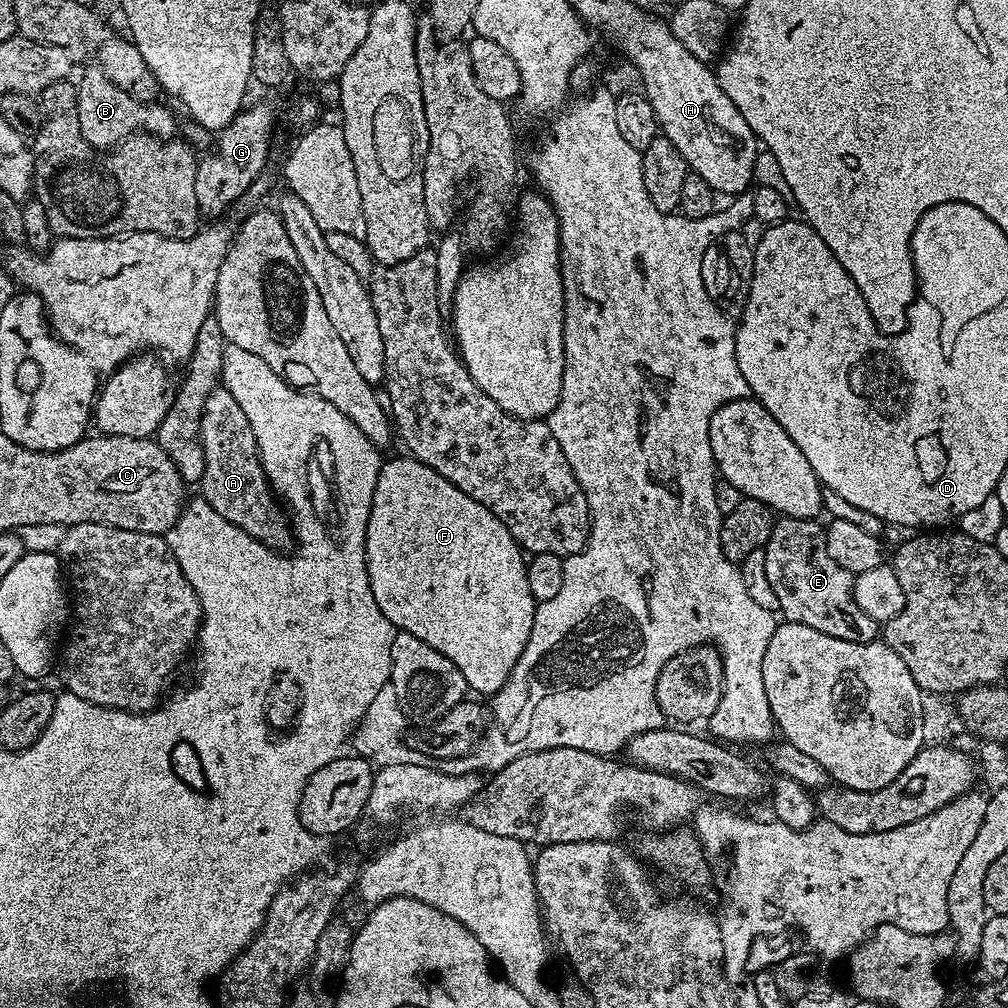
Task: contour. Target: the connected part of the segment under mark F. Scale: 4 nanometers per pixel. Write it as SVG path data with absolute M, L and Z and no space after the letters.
M410 454L403 455L396 456L393 460L385 459L381 463L378 486L374 486L370 518L366 526L364 561L368 571L370 590L374 594L374 602L378 610L382 610L384 617L392 623L393 629L414 634L414 638L422 638L426 646L434 646L438 654L446 654L446 658L450 658L450 662L454 662L454 666L462 670L462 678L466 678L468 687L473 693L481 692L485 698L491 698L504 685L510 670L514 670L514 662L518 662L530 638L530 630L534 626L534 614L538 601L534 598L534 594L530 594L530 581L526 578L525 553L510 534L510 530L506 530L506 526L498 518L494 518L494 514L490 514L490 510L482 506L482 502L474 502L470 494L462 494L462 490L458 490L454 482L446 482L446 478L438 474L438 470L430 470L430 466L426 466Z

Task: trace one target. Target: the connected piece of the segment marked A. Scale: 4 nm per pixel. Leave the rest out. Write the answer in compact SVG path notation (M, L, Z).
M223 386L213 388L210 395L204 400L203 414L200 419L200 439L203 442L203 476L198 485L199 495L205 500L216 514L225 518L232 525L238 526L244 533L262 541L268 548L284 550L289 542L293 541L291 525L283 511L276 513L275 495L271 484L264 476L264 468L260 464L260 458L256 452L254 434L246 422L246 414L238 406L234 396Z

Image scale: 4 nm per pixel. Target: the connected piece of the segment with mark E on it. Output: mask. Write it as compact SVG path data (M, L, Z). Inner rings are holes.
M785 516L773 523L770 538L764 543L766 578L778 598L779 615L787 623L810 626L810 630L822 630L822 634L830 634L830 638L842 638L846 642L877 639L876 620L862 614L862 610L858 610L858 602L854 602L853 573L842 570L842 566L830 558L824 528L818 525L816 520Z

